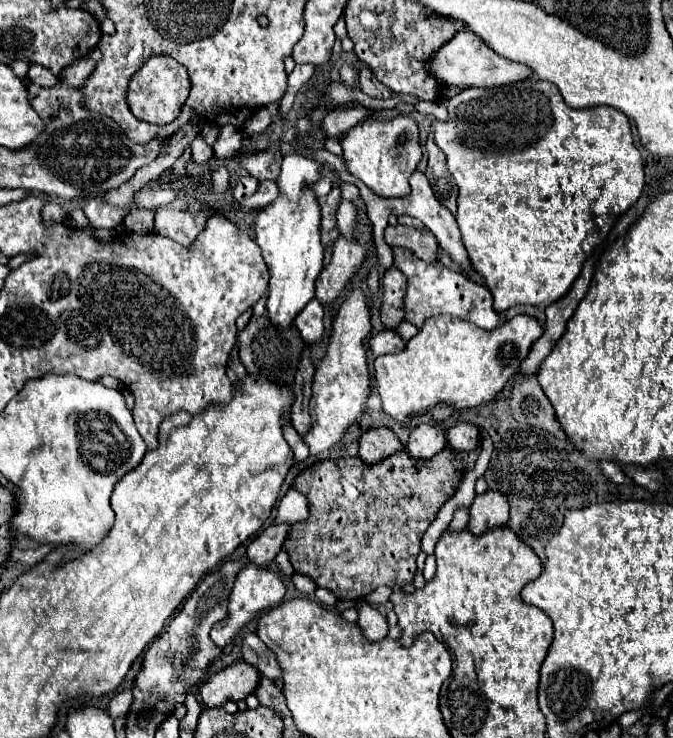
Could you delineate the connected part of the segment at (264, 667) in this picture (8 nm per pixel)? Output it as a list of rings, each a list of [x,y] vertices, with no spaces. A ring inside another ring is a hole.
[[[247,631],[243,635],[241,653],[243,653],[243,661],[253,665],[255,669],[259,669],[265,677],[281,679],[281,669],[275,661],[275,655],[267,649],[267,645],[263,645],[263,641],[259,641],[259,637],[255,633]]]

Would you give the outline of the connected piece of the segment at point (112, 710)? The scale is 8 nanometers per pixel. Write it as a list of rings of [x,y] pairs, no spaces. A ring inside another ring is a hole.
[[[131,689],[119,691],[119,693],[109,701],[109,715],[111,715],[113,719],[125,715],[125,713],[129,711],[129,707],[131,707],[131,699],[133,699]]]

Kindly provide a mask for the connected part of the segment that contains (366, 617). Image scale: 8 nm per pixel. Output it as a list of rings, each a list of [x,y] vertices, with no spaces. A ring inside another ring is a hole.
[[[361,601],[363,605],[357,607],[359,611],[359,627],[363,631],[363,635],[369,639],[369,641],[381,641],[387,637],[387,631],[389,631],[389,625],[387,625],[387,617],[385,613],[373,609],[371,605],[367,605],[367,601]]]

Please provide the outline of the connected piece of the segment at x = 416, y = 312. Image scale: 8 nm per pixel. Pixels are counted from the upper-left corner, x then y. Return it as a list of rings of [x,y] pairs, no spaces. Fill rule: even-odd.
[[[393,249],[393,253],[395,253],[395,265],[407,275],[409,287],[407,287],[407,295],[405,295],[405,309],[407,309],[405,319],[411,321],[413,325],[421,327],[425,323],[425,319],[437,317],[443,313],[471,321],[471,323],[479,325],[481,329],[495,329],[497,325],[501,325],[505,321],[505,317],[499,317],[499,313],[493,311],[491,293],[485,291],[483,285],[477,285],[463,273],[449,269],[445,265],[439,265],[439,263],[429,265],[429,263],[417,259],[411,251]]]

